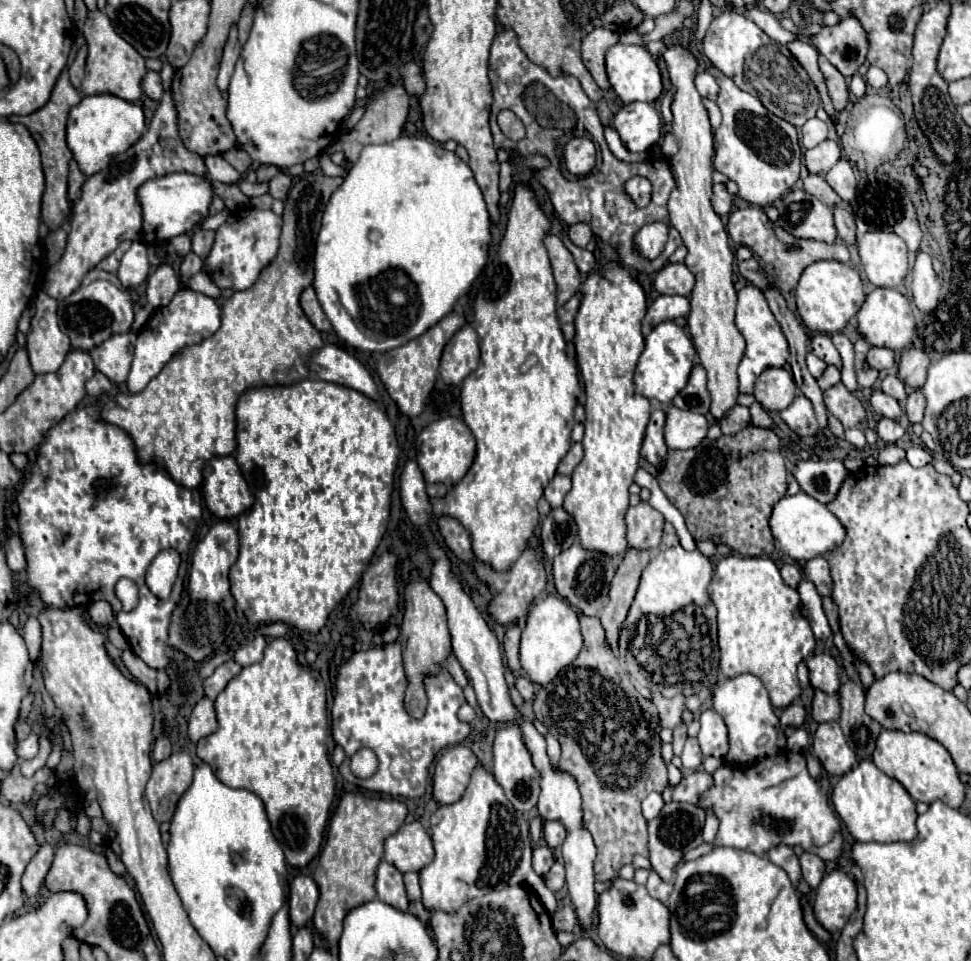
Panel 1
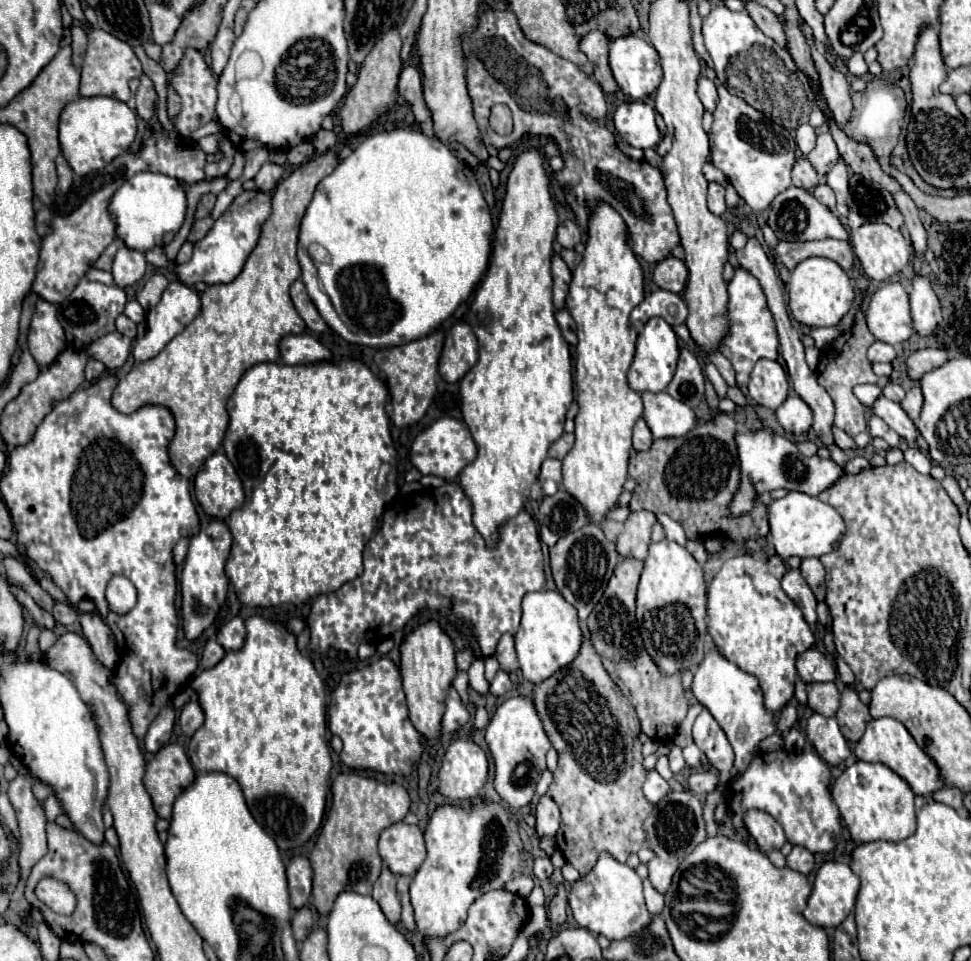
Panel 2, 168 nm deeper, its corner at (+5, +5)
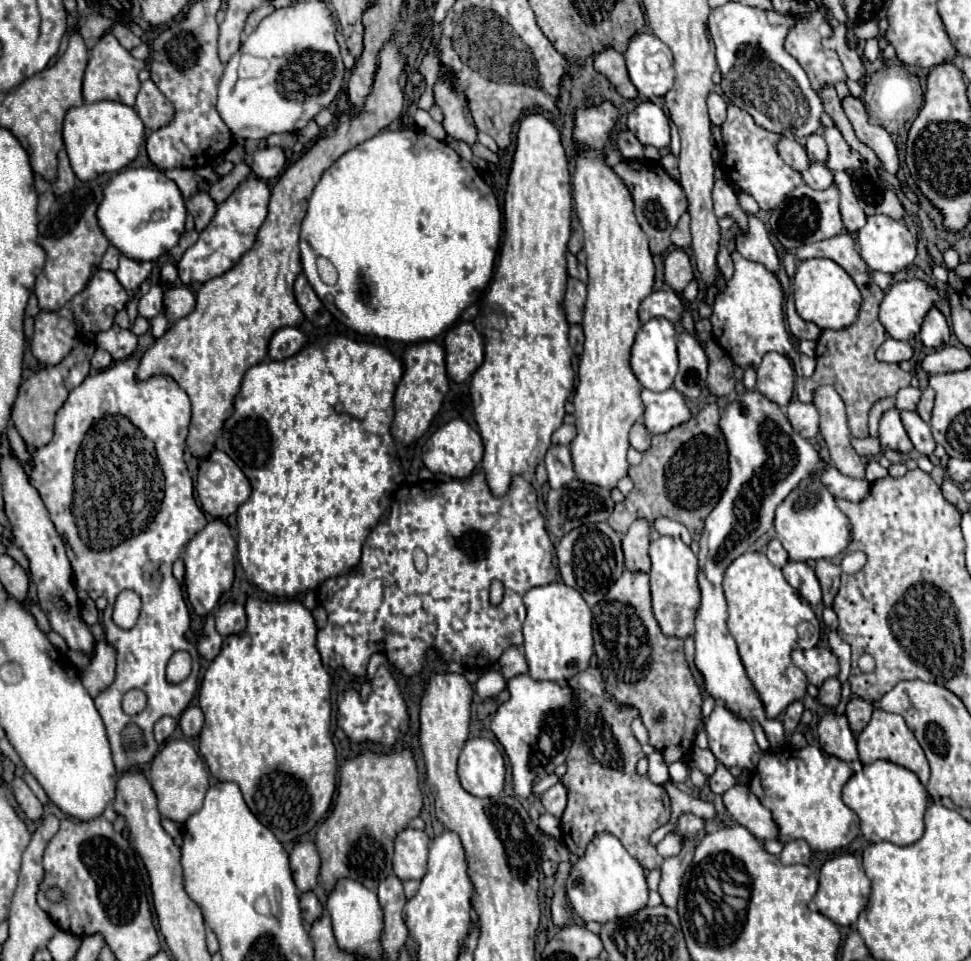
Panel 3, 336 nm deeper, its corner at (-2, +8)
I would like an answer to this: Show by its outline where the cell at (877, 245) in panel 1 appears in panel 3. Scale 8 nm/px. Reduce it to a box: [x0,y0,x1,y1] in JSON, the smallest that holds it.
[857,214,917,274]

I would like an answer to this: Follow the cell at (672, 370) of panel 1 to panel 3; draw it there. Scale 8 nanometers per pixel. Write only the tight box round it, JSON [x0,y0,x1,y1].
[631,318,677,392]

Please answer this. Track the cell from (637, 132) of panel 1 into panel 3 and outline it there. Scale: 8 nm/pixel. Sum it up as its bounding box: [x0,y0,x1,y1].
[627,100,669,150]

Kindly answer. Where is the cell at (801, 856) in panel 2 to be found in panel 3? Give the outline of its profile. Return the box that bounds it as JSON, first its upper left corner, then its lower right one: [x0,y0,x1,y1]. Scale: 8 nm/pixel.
[779,840,811,864]

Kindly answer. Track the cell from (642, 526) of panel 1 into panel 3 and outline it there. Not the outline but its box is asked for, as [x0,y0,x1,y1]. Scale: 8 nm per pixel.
[623,518,651,572]

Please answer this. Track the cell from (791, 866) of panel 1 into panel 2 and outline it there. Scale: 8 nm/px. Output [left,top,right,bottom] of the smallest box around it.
[742,809,786,851]

